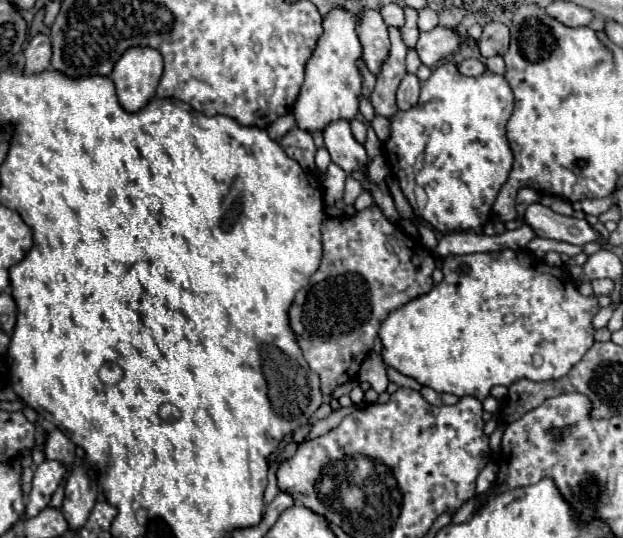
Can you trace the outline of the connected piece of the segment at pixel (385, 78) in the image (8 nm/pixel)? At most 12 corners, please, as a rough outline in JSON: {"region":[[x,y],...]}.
{"region":[[388,27],[390,55],[370,95],[376,115],[398,111],[396,89],[406,75],[408,47],[396,27]]}

